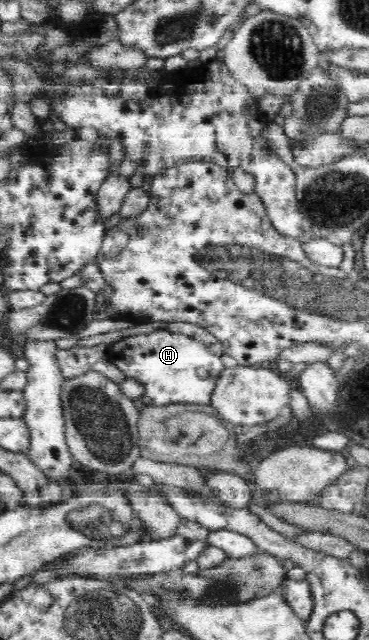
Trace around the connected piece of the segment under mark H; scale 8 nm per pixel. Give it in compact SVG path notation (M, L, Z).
M156 329L146 334L136 334L114 342L106 350L106 356L111 363L116 364L120 371L124 372L128 378L134 378L144 385L144 398L142 403L145 405L169 405L182 403L188 405L210 405L218 378L225 370L220 356L212 354L211 350L194 337L184 334L169 332L168 329Z

